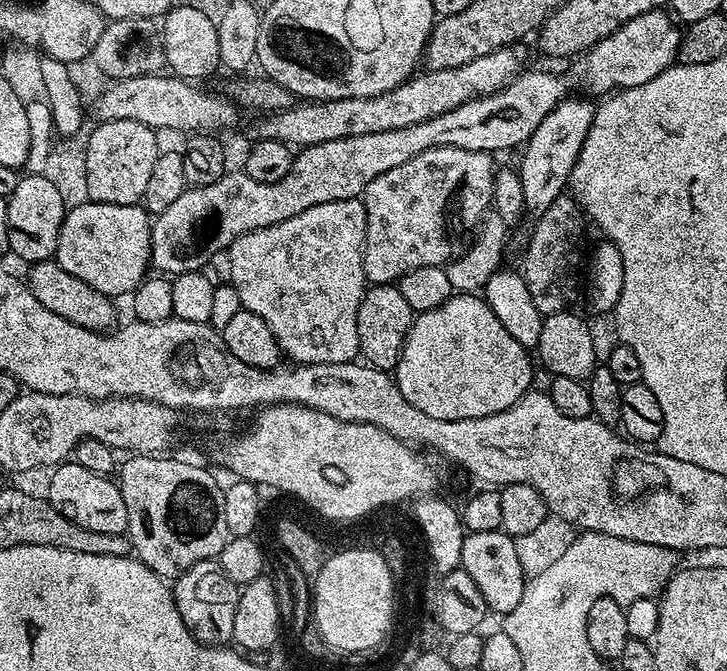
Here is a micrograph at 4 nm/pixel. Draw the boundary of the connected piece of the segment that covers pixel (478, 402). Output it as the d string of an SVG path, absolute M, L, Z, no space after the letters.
M454 294L442 306L419 313L394 369L398 390L430 418L486 418L498 414L533 387L529 349L510 338L480 294Z

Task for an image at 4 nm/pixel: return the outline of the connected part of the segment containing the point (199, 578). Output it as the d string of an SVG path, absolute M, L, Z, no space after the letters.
M203 560L190 570L186 570L181 576L175 577L171 585L172 597L176 600L176 609L182 618L182 622L190 629L195 640L209 646L224 646L232 640L234 634L234 613L238 611L238 598L241 585L231 580L220 568L216 560Z

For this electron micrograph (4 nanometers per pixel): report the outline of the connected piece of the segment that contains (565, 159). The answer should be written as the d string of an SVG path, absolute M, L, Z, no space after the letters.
M569 98L561 102L534 130L534 134L523 145L524 157L518 163L522 194L524 195L524 210L529 217L539 218L548 207L565 195L569 187L574 162L578 162L578 154L586 142L586 134L594 122L596 113L593 101L588 98Z

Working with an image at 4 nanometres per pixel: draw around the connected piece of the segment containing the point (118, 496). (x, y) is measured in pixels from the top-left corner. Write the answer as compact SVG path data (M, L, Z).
M65 462L51 473L48 480L48 491L46 497L58 511L66 516L70 522L85 527L86 530L97 531L102 535L122 535L128 530L128 515L126 514L126 498L122 498L122 490L115 479L109 478L102 473L95 473L94 470L75 462Z

